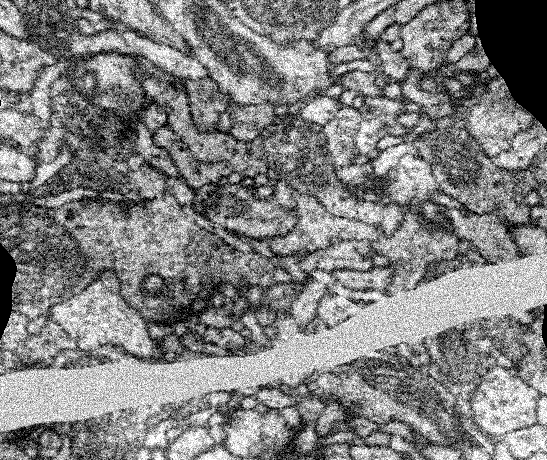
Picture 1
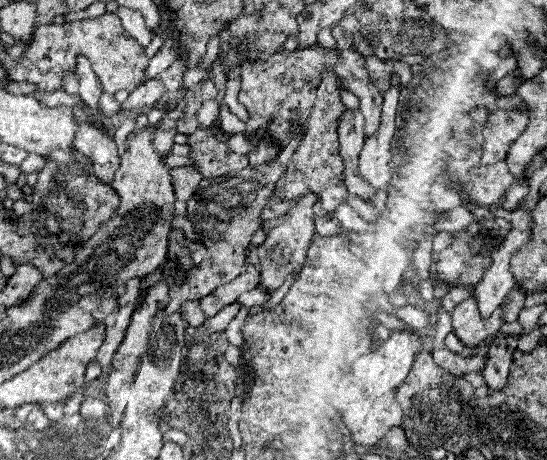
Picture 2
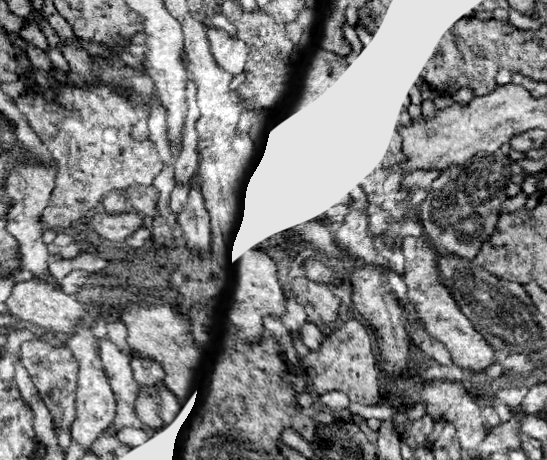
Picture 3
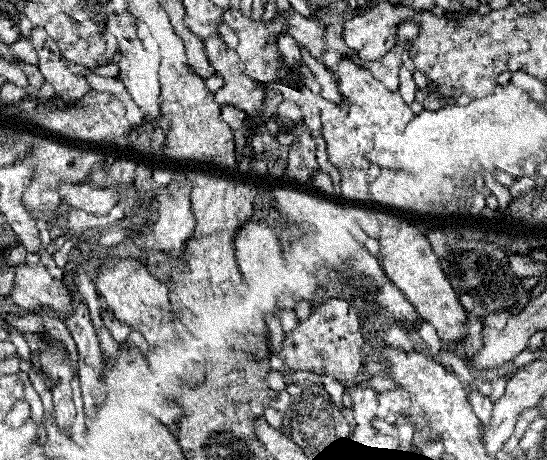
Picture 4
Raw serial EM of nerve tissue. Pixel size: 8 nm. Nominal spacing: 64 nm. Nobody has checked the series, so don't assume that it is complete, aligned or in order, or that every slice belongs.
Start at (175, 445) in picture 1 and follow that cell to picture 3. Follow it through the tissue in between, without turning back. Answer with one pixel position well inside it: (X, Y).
(32, 301)

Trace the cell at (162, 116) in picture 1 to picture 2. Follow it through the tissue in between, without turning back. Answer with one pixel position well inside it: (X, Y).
(192, 310)

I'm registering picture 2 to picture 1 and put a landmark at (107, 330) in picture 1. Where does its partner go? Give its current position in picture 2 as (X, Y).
(378, 396)

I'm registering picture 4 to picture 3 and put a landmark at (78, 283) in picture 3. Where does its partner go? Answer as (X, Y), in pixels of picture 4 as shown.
(76, 268)

